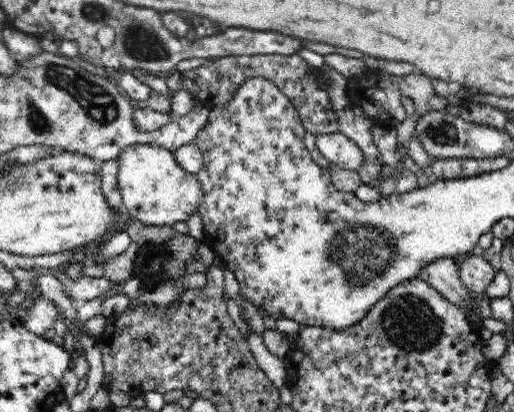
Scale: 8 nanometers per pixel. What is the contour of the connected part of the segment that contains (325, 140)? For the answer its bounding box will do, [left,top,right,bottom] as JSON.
[316,132,366,171]

